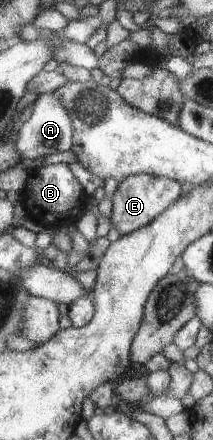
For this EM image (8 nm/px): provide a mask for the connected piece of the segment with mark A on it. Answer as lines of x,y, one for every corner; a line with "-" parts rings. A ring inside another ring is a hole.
42,93
33,105
32,116
21,127
19,151
23,159
37,159
45,155
53,155
73,149
73,119
63,103
63,99
55,93

